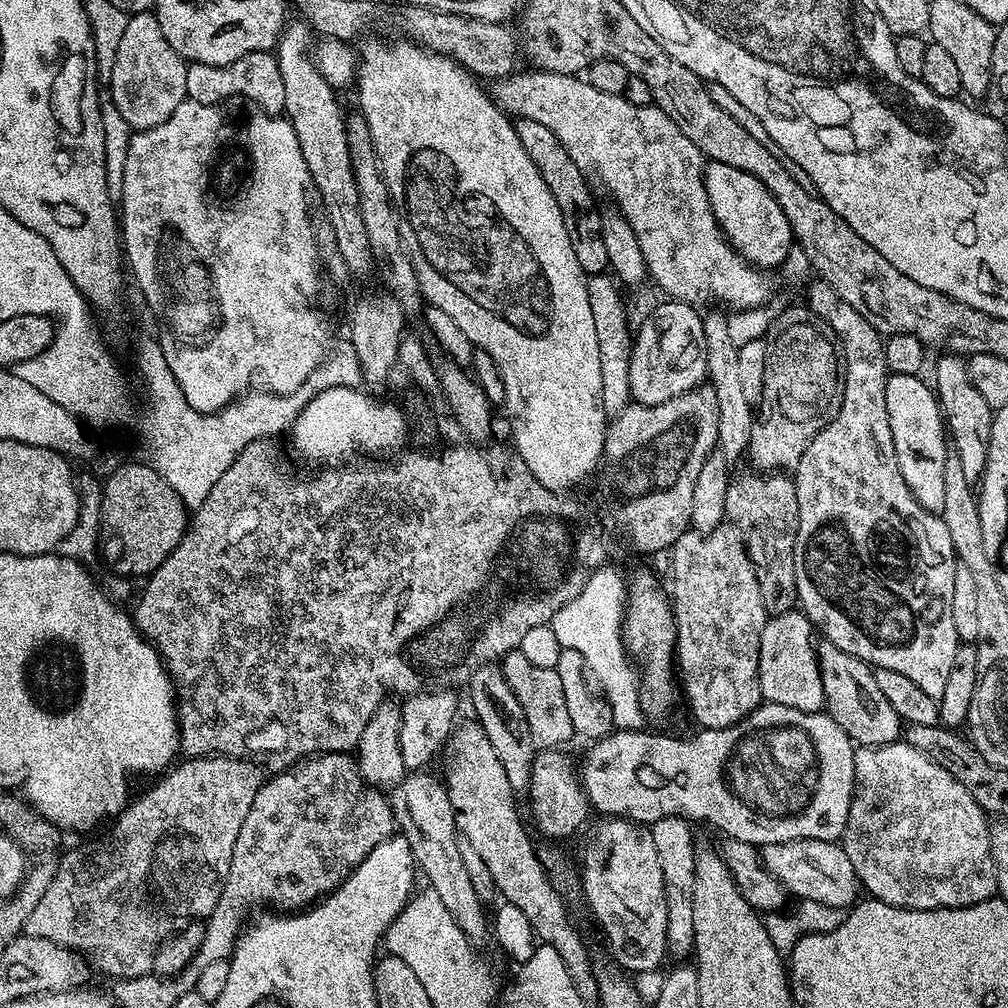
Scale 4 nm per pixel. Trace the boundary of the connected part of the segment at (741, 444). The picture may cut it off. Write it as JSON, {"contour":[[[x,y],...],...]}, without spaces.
{"contour":[[[723,311],[707,313],[704,316],[704,341],[706,342],[706,358],[708,359],[707,379],[714,385],[718,394],[718,438],[719,451],[723,452],[729,462],[744,460],[748,451],[754,406],[746,398],[746,390],[742,390],[742,381],[738,374],[739,348],[730,342],[730,326],[728,316]]]}

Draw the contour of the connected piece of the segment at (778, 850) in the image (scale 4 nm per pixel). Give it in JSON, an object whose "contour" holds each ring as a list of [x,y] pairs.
{"contour":[[[795,840],[765,844],[759,849],[764,868],[783,885],[787,893],[800,900],[813,900],[826,906],[847,909],[855,905],[861,891],[856,871],[839,843],[831,840]]]}

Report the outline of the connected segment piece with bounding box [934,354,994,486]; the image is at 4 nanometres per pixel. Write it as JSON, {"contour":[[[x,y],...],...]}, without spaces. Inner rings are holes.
{"contour":[[[940,354],[936,360],[936,384],[934,391],[940,402],[940,411],[944,414],[950,442],[958,462],[962,462],[962,470],[966,473],[966,482],[979,485],[986,470],[988,451],[992,434],[992,417],[994,409],[988,405],[986,398],[978,394],[974,382],[970,382],[970,370],[965,357],[955,354]]]}

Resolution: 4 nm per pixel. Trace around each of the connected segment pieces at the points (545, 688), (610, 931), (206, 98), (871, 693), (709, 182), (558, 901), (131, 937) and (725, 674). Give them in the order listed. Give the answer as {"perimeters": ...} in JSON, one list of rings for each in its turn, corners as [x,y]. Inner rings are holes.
{"perimeters":[[[[519,650],[508,652],[502,658],[504,677],[514,690],[514,698],[522,705],[522,714],[526,714],[526,723],[530,725],[530,734],[534,738],[537,749],[559,749],[574,733],[570,722],[570,713],[566,710],[566,693],[562,690],[562,678],[558,678],[555,668],[534,666],[526,654]]],[[[604,818],[599,821],[601,824],[592,832],[592,837],[584,844],[584,869],[579,869],[580,882],[582,885],[583,903],[588,903],[594,919],[600,923],[600,928],[608,938],[608,948],[612,951],[611,959],[619,964],[621,969],[628,974],[639,974],[646,971],[654,971],[661,967],[663,960],[666,960],[668,951],[668,939],[666,938],[666,890],[662,882],[662,862],[658,862],[658,849],[654,846],[651,827],[634,824],[630,820],[619,818]]],[[[247,52],[226,66],[189,63],[186,70],[186,97],[202,104],[223,104],[239,98],[261,108],[266,114],[280,116],[286,106],[286,86],[282,83],[282,74],[272,52]]],[[[821,639],[815,647],[822,690],[825,691],[824,708],[828,715],[834,718],[834,722],[838,722],[838,726],[842,726],[842,730],[846,730],[853,745],[873,748],[879,744],[897,743],[902,736],[902,721],[898,710],[894,710],[894,706],[890,706],[886,694],[882,694],[882,690],[879,689],[873,665],[866,663],[865,660],[860,660],[854,654],[846,654],[846,650],[838,650],[838,646],[834,646],[825,639]]],[[[717,160],[705,163],[704,185],[714,218],[720,223],[728,243],[743,255],[749,265],[761,270],[779,269],[794,243],[794,237],[790,222],[786,214],[782,214],[782,206],[778,206],[774,194],[770,194],[770,190],[766,190],[766,186],[762,186],[754,174],[746,174],[746,170],[737,170]]],[[[471,723],[453,727],[446,745],[446,757],[448,756],[448,764],[452,767],[448,772],[446,787],[450,806],[454,810],[457,833],[463,840],[470,842],[474,850],[478,850],[482,862],[486,862],[490,869],[490,874],[494,874],[497,893],[504,896],[507,903],[518,906],[522,914],[526,914],[537,941],[558,950],[562,962],[566,962],[566,970],[570,970],[574,990],[578,990],[582,1002],[589,1006],[599,1005],[594,959],[588,953],[588,944],[580,937],[580,932],[568,913],[569,905],[550,882],[548,872],[540,861],[537,845],[532,845],[532,840],[520,821],[520,812],[516,809],[518,796],[510,786],[510,778],[506,778],[506,769],[502,766],[497,751],[490,744],[490,738],[486,736],[480,723]]],[[[217,755],[198,756],[185,759],[183,762],[185,764],[177,763],[171,770],[165,771],[157,779],[161,780],[149,792],[142,793],[137,800],[135,797],[128,807],[111,821],[112,829],[105,836],[100,836],[97,840],[90,841],[89,844],[80,844],[77,848],[70,849],[61,860],[58,860],[54,878],[50,882],[46,894],[42,894],[42,902],[38,902],[38,906],[34,906],[34,914],[30,914],[30,918],[26,922],[24,932],[27,935],[46,938],[58,946],[69,948],[71,952],[80,953],[90,961],[91,967],[95,971],[97,968],[102,975],[112,976],[113,981],[118,981],[149,975],[156,963],[156,954],[160,951],[160,945],[165,940],[173,934],[185,931],[193,922],[207,921],[214,906],[218,906],[218,898],[224,889],[224,880],[228,877],[230,870],[230,858],[234,854],[234,842],[238,842],[238,830],[242,830],[242,822],[246,822],[246,814],[250,814],[250,806],[254,806],[254,794],[258,794],[266,776],[261,765],[249,762],[244,758]]],[[[721,526],[709,532],[697,532],[689,530],[674,542],[670,549],[672,556],[672,592],[670,588],[670,603],[672,605],[672,616],[676,619],[676,655],[675,663],[678,665],[678,680],[682,685],[682,696],[688,699],[688,708],[692,711],[694,719],[700,723],[701,729],[706,728],[729,728],[745,720],[755,708],[759,708],[762,697],[759,686],[759,642],[762,641],[762,630],[767,623],[770,614],[762,606],[762,590],[758,590],[758,578],[754,578],[754,566],[744,549],[744,540],[740,532],[731,526]]]]}

